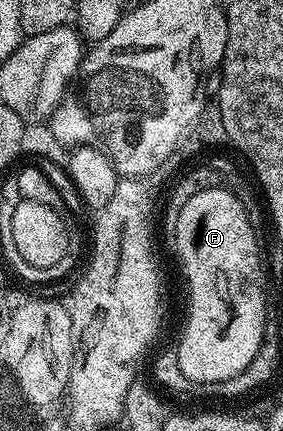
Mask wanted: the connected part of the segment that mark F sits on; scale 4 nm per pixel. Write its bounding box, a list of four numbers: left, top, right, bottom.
[173,193,263,381]

